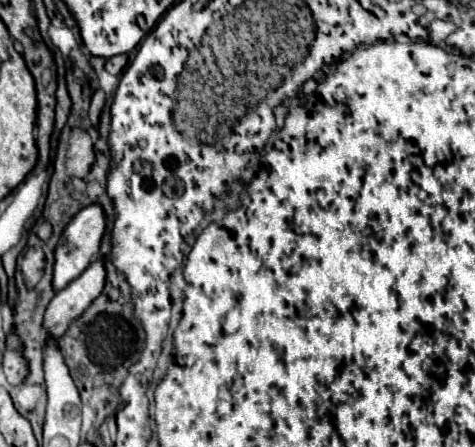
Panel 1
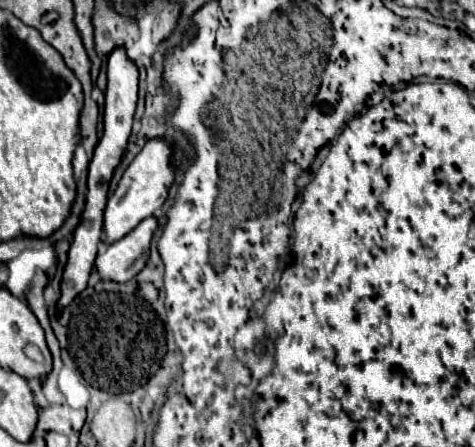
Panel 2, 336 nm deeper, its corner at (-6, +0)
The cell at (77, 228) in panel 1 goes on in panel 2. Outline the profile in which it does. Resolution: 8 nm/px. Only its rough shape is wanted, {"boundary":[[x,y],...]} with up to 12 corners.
{"boundary":[[148,141],[104,209],[104,239],[122,239],[166,201],[170,147]]}

